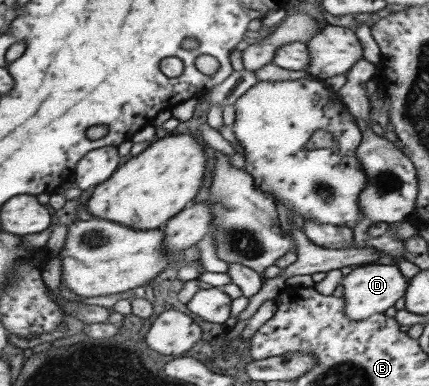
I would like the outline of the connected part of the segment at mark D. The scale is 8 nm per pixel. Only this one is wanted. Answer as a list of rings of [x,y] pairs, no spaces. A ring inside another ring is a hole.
[[[379,261],[370,265],[353,266],[352,271],[341,280],[346,320],[358,322],[394,306],[394,302],[403,296],[407,281],[408,279],[400,273],[395,263]]]

